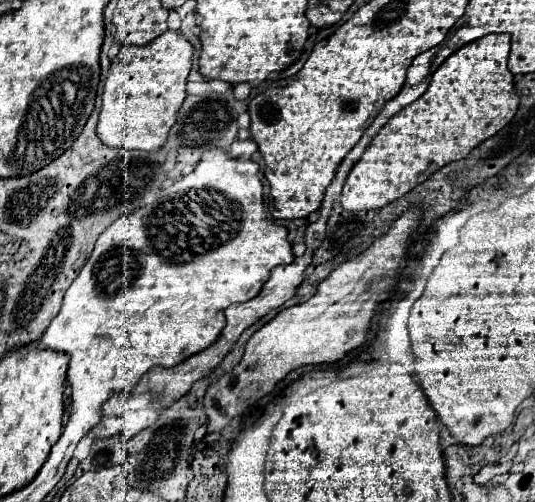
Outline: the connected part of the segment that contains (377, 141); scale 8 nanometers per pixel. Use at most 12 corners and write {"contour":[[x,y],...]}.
{"contour":[[507,34],[451,54],[347,176],[383,208],[519,108]]}

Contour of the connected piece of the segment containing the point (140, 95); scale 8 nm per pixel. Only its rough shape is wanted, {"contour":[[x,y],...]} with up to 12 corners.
{"contour":[[173,30],[125,46],[97,136],[157,152],[185,100],[193,46]]}

